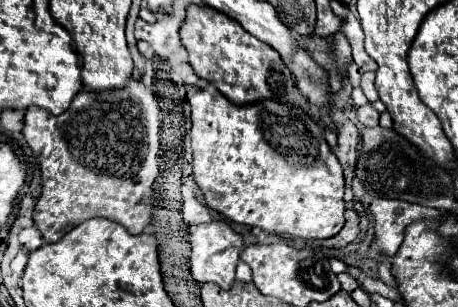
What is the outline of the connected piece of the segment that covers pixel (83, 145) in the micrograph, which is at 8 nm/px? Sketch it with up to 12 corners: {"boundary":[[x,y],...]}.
{"boundary":[[141,81],[29,107],[35,227],[57,243],[105,217],[139,235],[159,175]]}

